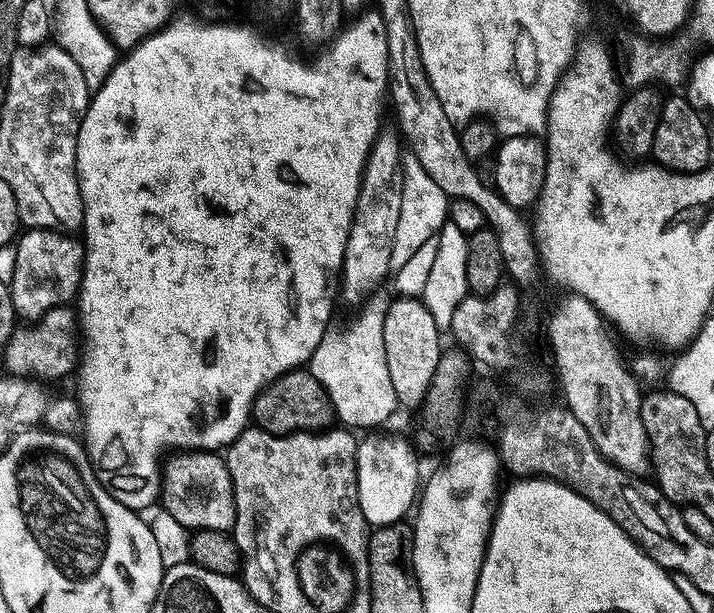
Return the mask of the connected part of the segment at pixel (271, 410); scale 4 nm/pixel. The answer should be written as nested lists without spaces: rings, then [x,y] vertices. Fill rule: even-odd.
[[[293,370],[287,372],[285,376],[279,376],[274,383],[269,384],[256,395],[256,401],[252,403],[251,419],[255,427],[266,430],[270,434],[288,436],[292,432],[318,432],[327,429],[333,423],[334,413],[322,382],[318,382],[318,378],[314,378],[307,370]]]

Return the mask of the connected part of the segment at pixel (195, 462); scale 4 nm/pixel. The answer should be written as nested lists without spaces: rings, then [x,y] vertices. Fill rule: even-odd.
[[[176,450],[163,461],[159,503],[187,530],[231,533],[236,517],[227,459],[212,450]]]

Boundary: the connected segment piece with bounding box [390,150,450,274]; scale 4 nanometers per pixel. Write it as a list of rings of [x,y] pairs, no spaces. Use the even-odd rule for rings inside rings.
[[[411,150],[401,153],[400,173],[403,176],[401,213],[398,214],[397,233],[394,234],[394,247],[390,254],[390,268],[394,274],[406,265],[431,236],[439,234],[447,223],[450,205],[448,195],[424,170],[421,160]]]

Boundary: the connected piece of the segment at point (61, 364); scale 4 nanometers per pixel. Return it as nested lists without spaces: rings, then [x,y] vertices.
[[[71,307],[55,308],[41,317],[35,326],[17,327],[5,351],[3,363],[14,376],[49,382],[77,371],[82,356],[82,329],[77,313]]]

